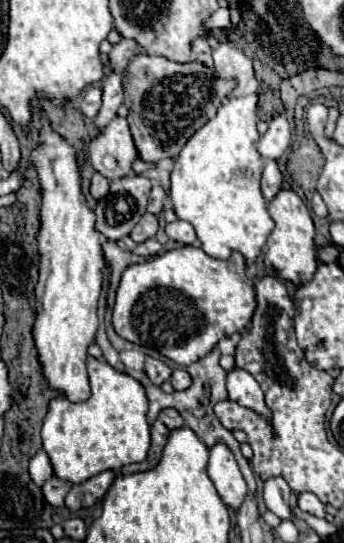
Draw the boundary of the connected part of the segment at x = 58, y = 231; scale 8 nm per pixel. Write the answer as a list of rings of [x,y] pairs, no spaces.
[[[43,121],[39,149],[31,153],[31,163],[39,173],[43,189],[41,231],[37,237],[39,241],[39,281],[35,287],[37,321],[33,327],[33,339],[49,387],[59,389],[59,393],[65,393],[71,401],[85,401],[91,395],[85,359],[87,359],[87,345],[93,343],[97,333],[97,299],[101,295],[101,283],[103,283],[101,269],[105,265],[105,259],[99,245],[99,233],[95,231],[95,215],[87,209],[85,197],[81,195],[81,177],[75,161],[75,149],[67,141],[63,141],[57,133],[53,133],[47,121]]]

